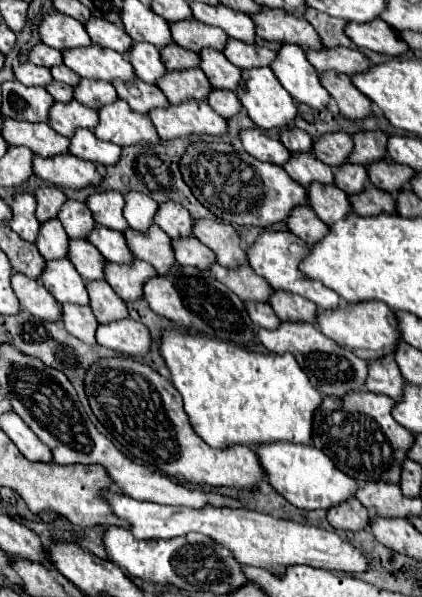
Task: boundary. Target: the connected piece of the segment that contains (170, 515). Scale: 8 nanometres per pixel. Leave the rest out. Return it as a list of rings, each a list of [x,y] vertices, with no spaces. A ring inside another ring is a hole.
[[[108,490],[104,498],[110,502],[114,514],[126,522],[130,522],[130,530],[136,538],[176,538],[186,536],[188,532],[200,532],[214,542],[230,548],[238,562],[244,566],[262,566],[272,574],[284,574],[288,566],[306,564],[312,568],[322,568],[330,572],[366,572],[370,568],[368,558],[364,552],[350,542],[342,540],[336,532],[328,532],[316,526],[292,522],[292,520],[278,520],[262,512],[246,510],[246,508],[224,508],[212,510],[210,506],[204,510],[190,510],[182,506],[162,506],[154,502],[140,502],[120,492]]]

